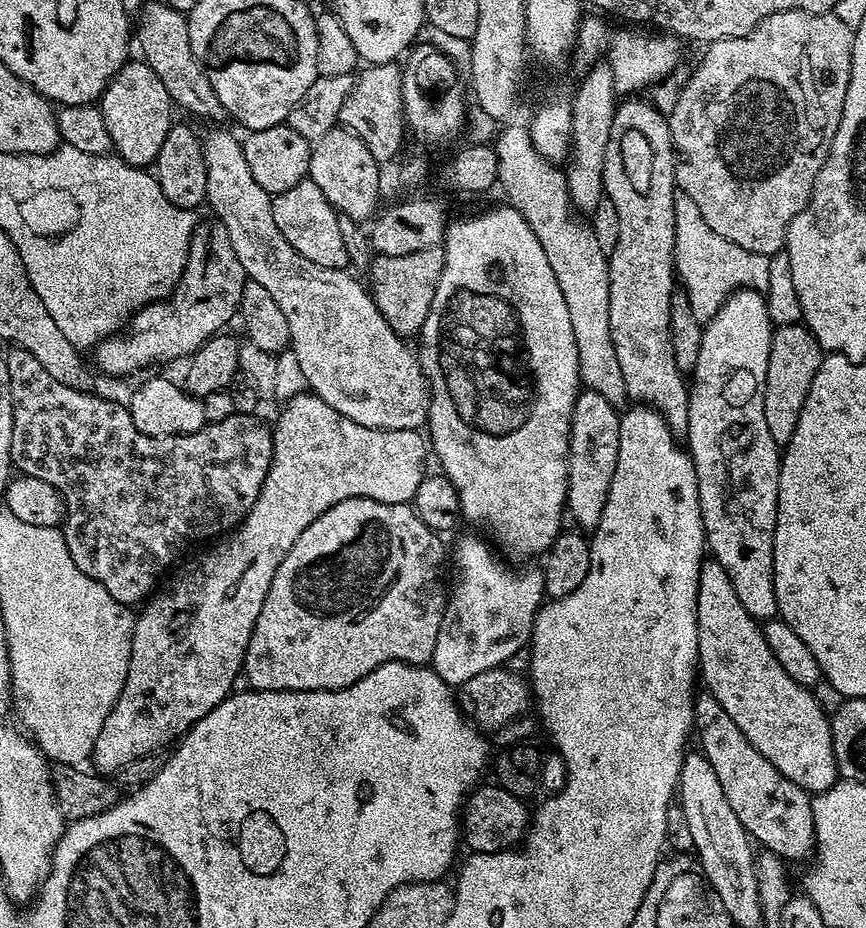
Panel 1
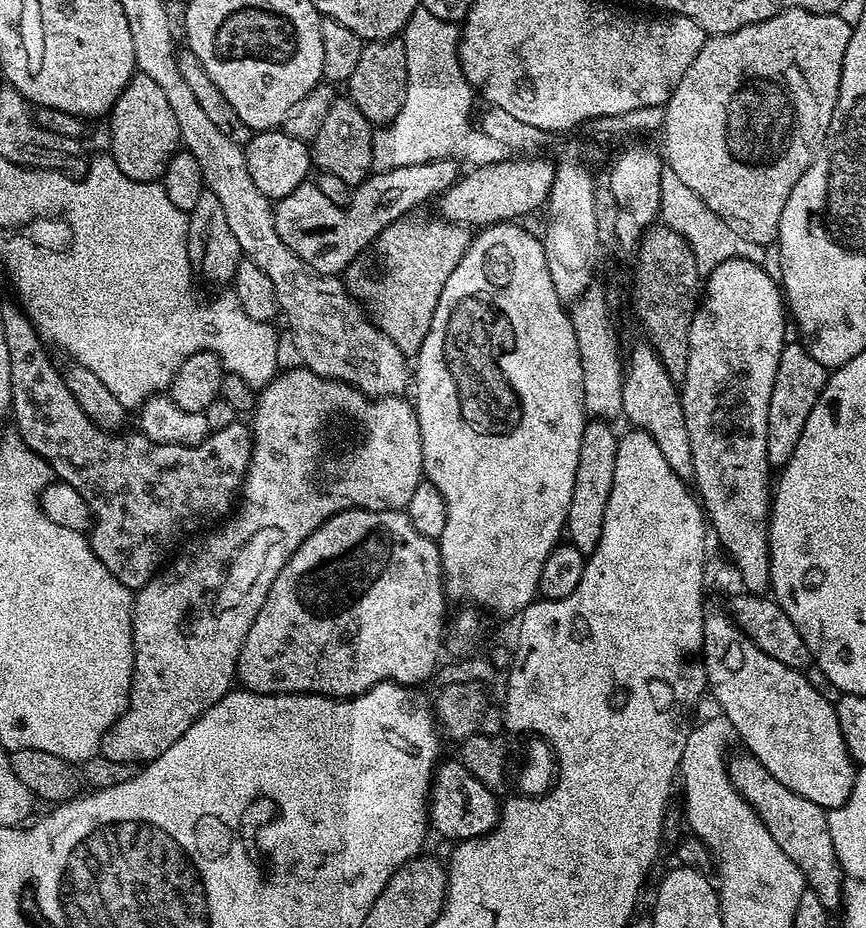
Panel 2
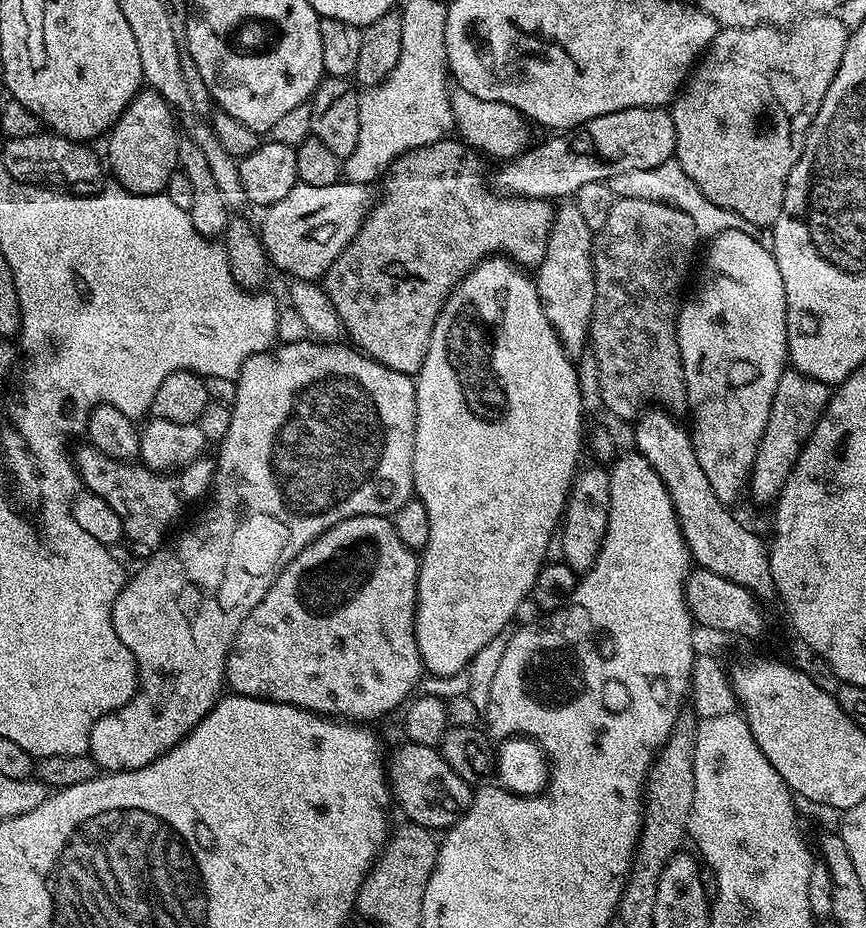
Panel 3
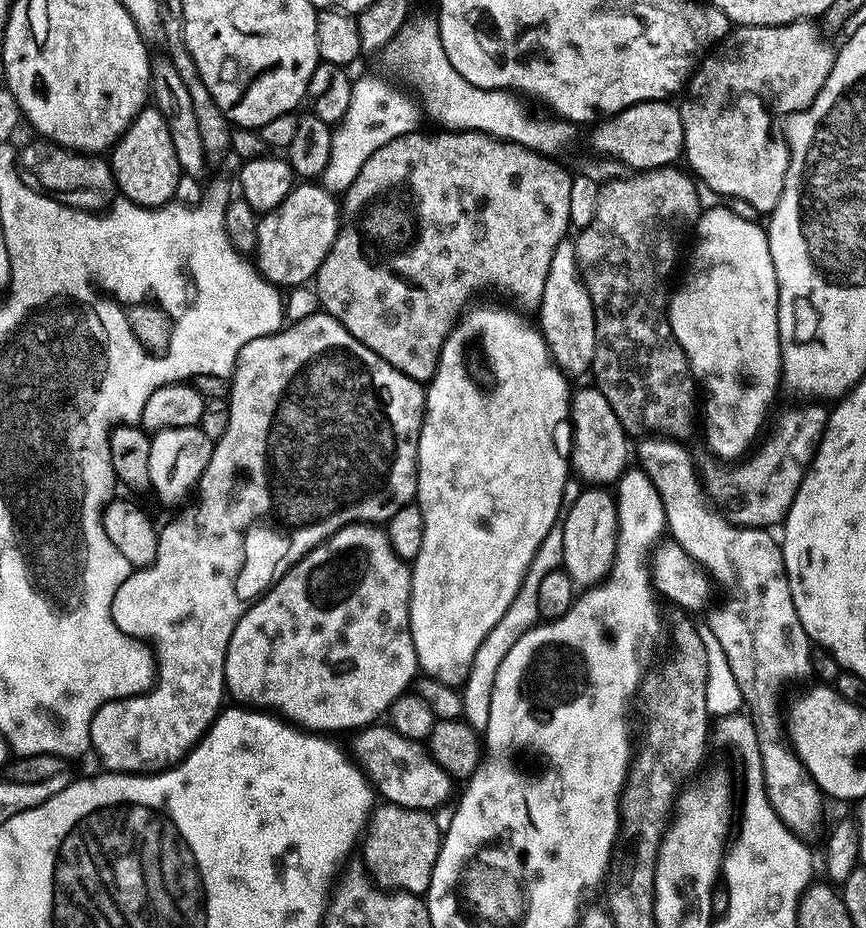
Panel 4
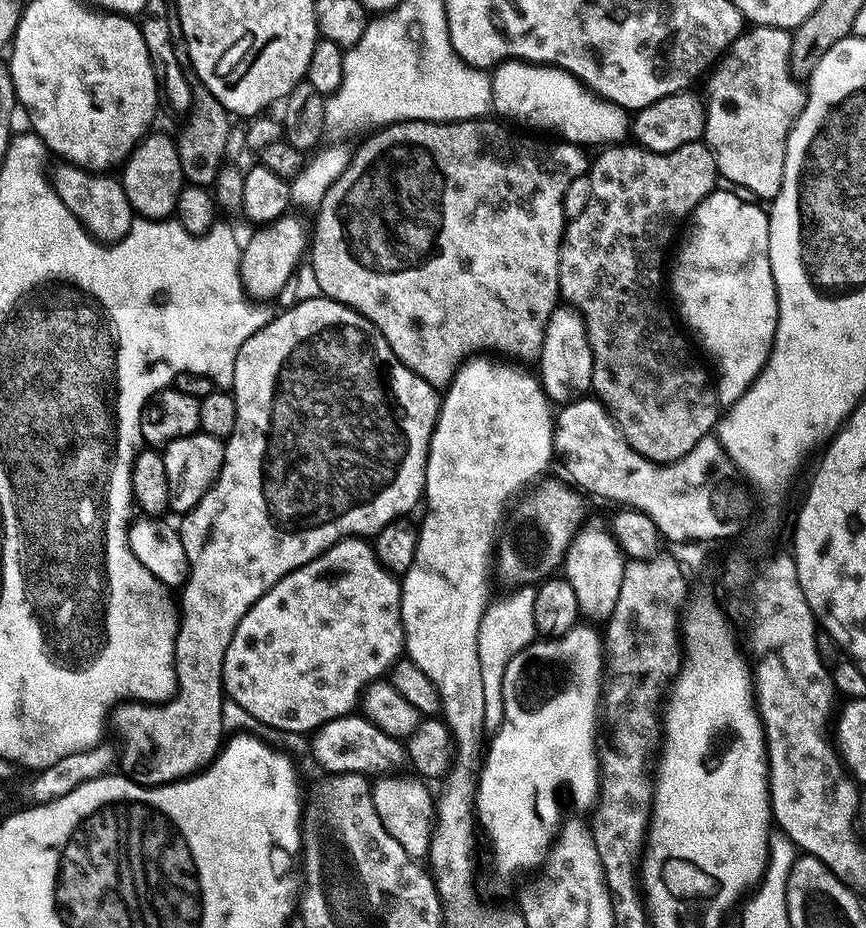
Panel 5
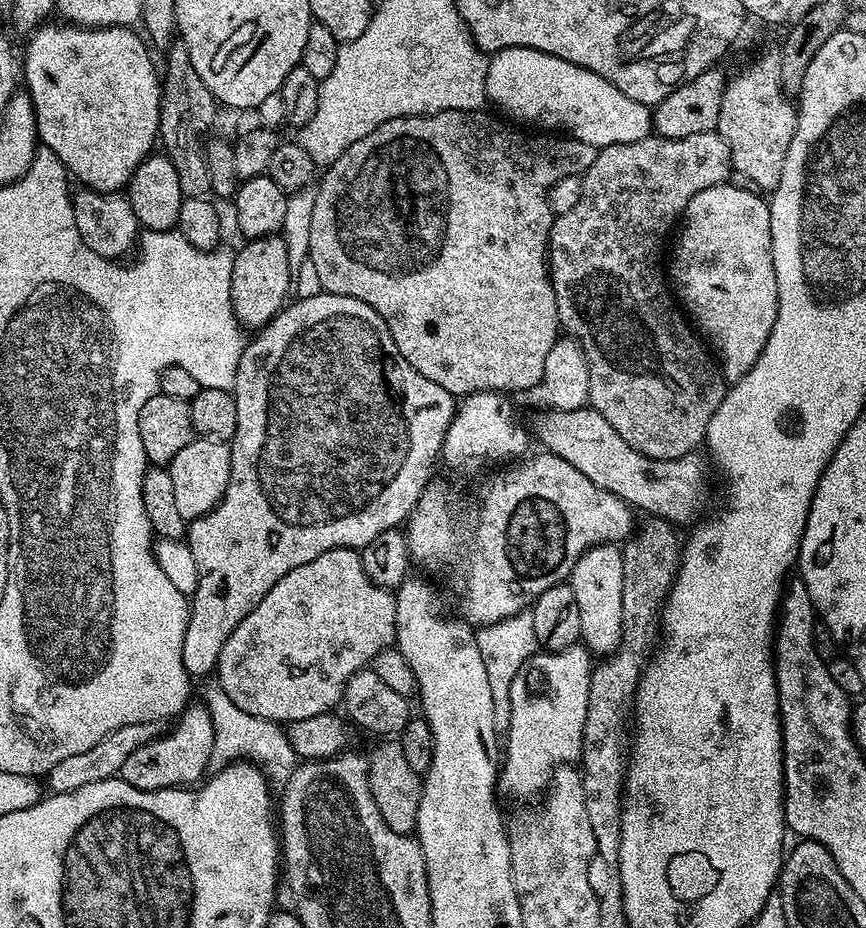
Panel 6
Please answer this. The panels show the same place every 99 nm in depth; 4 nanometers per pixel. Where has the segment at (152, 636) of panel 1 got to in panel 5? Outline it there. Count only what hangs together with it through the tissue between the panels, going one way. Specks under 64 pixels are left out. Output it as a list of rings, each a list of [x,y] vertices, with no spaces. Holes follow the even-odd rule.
[[[319,296],[318,298],[310,298],[309,300],[301,300],[293,303],[293,308],[288,308],[284,313],[273,315],[270,323],[262,326],[262,330],[258,330],[250,338],[246,338],[246,342],[242,342],[242,350],[238,350],[238,358],[234,362],[234,382],[230,389],[233,396],[236,397],[236,409],[238,410],[238,422],[234,422],[234,430],[231,436],[228,437],[224,444],[224,461],[222,462],[222,470],[218,474],[218,478],[210,486],[210,490],[206,490],[206,494],[202,494],[202,498],[198,502],[198,506],[194,506],[190,511],[183,513],[181,524],[178,524],[180,541],[182,542],[182,550],[186,552],[188,559],[188,577],[182,585],[184,591],[184,601],[179,602],[178,627],[176,630],[176,692],[172,699],[163,701],[159,704],[145,704],[143,702],[121,702],[111,709],[110,712],[110,728],[116,731],[116,736],[120,739],[118,743],[118,768],[123,775],[129,780],[133,780],[136,784],[147,784],[155,786],[157,784],[172,784],[175,780],[183,780],[190,776],[195,776],[197,772],[209,767],[212,761],[215,760],[217,752],[222,747],[222,741],[226,736],[224,727],[224,709],[226,707],[226,693],[224,691],[224,679],[222,678],[222,662],[226,658],[226,646],[230,646],[230,638],[234,638],[234,630],[238,626],[238,622],[242,622],[242,618],[250,610],[250,606],[254,606],[254,602],[258,602],[258,598],[262,598],[262,594],[266,594],[272,589],[279,580],[286,578],[286,574],[290,574],[294,570],[298,570],[306,562],[310,562],[314,558],[318,558],[324,553],[327,548],[334,546],[339,540],[349,538],[372,538],[378,530],[382,530],[382,526],[386,526],[391,520],[399,520],[409,515],[415,504],[421,503],[424,495],[424,483],[426,482],[426,462],[428,461],[428,443],[432,440],[432,431],[436,425],[436,419],[440,413],[441,397],[438,395],[437,389],[431,388],[421,376],[415,376],[408,368],[404,372],[400,372],[400,376],[408,376],[408,380],[412,380],[412,384],[416,384],[416,388],[424,388],[424,400],[420,400],[420,396],[412,396],[412,392],[408,392],[408,396],[404,396],[404,392],[400,392],[400,398],[396,396],[394,390],[394,380],[392,380],[392,364],[388,364],[388,360],[384,360],[376,348],[376,336],[380,331],[369,322],[366,317],[358,314],[353,308],[347,308],[344,304],[338,303],[336,300],[329,300],[327,296]]]

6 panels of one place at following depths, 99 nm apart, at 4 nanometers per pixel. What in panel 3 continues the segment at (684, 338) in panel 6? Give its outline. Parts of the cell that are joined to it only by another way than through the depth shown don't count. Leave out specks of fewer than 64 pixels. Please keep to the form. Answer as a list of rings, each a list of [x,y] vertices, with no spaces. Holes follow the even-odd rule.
[[[619,197],[613,199],[612,209],[610,210],[610,218],[606,218],[606,224],[602,226],[602,230],[595,233],[592,241],[592,269],[594,270],[594,286],[596,287],[596,297],[594,298],[594,306],[592,307],[592,325],[588,331],[590,337],[590,350],[596,358],[596,365],[598,366],[598,378],[600,379],[600,402],[606,409],[609,408],[614,415],[620,420],[629,420],[629,422],[635,421],[637,417],[641,415],[649,406],[659,406],[661,409],[667,410],[673,414],[679,413],[679,408],[683,409],[688,402],[688,391],[686,390],[686,378],[684,377],[684,367],[682,366],[682,354],[680,353],[680,347],[678,346],[678,334],[676,333],[676,320],[680,316],[680,305],[682,303],[682,295],[680,291],[684,288],[684,279],[688,276],[688,267],[692,264],[692,255],[696,252],[696,243],[701,243],[702,237],[699,232],[696,231],[694,222],[691,221],[690,216],[684,213],[680,209],[676,209],[674,205],[668,205],[662,203],[662,201],[648,201],[646,198],[636,197]]]

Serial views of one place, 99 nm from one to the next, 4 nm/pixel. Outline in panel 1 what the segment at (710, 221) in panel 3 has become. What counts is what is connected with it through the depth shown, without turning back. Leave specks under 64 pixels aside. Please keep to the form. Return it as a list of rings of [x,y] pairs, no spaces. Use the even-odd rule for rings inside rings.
[[[679,193],[675,200],[675,254],[676,267],[684,295],[690,302],[694,318],[701,324],[711,320],[718,309],[735,292],[750,288],[764,292],[768,286],[770,257],[742,249],[737,243],[722,238],[706,223],[694,200]]]

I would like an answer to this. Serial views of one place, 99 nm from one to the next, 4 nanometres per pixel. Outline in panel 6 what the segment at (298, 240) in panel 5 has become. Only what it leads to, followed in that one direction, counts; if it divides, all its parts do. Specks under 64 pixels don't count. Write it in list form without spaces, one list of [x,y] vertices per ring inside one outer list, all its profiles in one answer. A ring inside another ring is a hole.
[[[283,235],[260,236],[245,245],[232,261],[232,313],[245,329],[259,330],[285,307],[294,284],[294,269],[288,260],[288,244]]]

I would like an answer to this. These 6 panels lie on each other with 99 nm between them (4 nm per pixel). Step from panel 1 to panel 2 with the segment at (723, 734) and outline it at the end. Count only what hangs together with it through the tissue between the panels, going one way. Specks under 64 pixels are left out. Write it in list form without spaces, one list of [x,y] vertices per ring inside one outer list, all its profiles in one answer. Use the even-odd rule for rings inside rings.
[[[741,754],[727,761],[728,777],[732,784],[746,798],[746,802],[762,818],[764,825],[774,837],[774,842],[782,846],[789,855],[794,866],[802,870],[805,885],[818,894],[822,906],[829,910],[839,909],[844,903],[844,871],[838,862],[838,854],[834,850],[834,838],[830,838],[828,812],[822,806],[810,802],[810,798],[802,798],[794,790],[782,786],[778,778],[770,774],[754,757]]]

